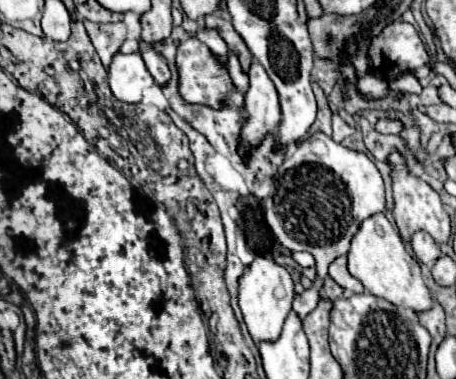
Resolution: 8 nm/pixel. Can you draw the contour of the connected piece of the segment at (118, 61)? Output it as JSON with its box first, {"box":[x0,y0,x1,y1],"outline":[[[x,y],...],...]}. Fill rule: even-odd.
{"box":[109,52,155,104],"outline":[[[117,52],[109,66],[109,86],[115,98],[121,102],[137,104],[141,102],[147,88],[155,84],[139,52],[123,54]]]}

